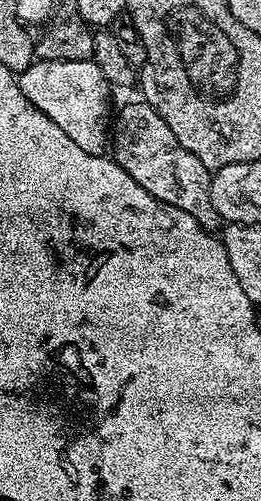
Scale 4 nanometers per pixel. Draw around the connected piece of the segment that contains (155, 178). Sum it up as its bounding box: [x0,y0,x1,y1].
[111,101,223,233]

